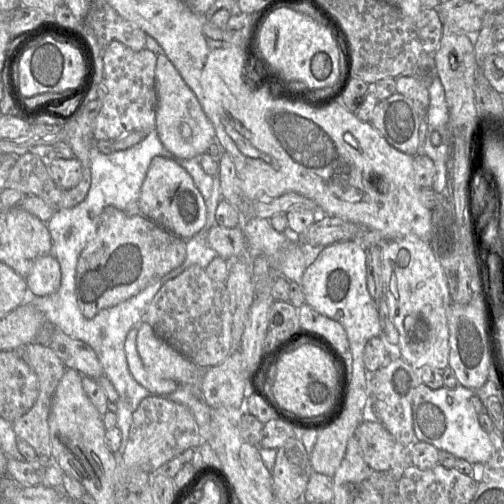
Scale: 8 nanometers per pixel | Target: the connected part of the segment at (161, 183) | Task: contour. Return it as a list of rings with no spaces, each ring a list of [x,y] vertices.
[[[155,156],[142,184],[138,205],[146,218],[188,240],[200,232],[207,220],[207,206],[191,175],[176,162]]]

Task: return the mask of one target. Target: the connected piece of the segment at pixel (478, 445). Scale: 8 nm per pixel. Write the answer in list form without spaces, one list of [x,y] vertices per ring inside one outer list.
[[[420,384],[412,400],[412,420],[416,441],[422,441],[464,459],[470,464],[486,463],[493,445],[488,433],[479,424],[478,415],[471,404],[475,391],[458,385],[454,389],[441,387],[431,389]]]

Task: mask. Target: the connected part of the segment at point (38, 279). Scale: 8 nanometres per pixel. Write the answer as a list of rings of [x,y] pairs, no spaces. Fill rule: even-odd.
[[[52,254],[38,258],[25,281],[28,296],[46,296],[55,293],[61,284],[61,269],[58,260]]]

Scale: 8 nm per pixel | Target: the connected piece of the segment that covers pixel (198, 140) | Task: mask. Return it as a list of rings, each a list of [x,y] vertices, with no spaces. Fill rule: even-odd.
[[[163,53],[157,55],[155,83],[157,92],[155,131],[164,148],[179,159],[192,159],[207,153],[208,146],[216,136],[214,126],[193,91]]]

